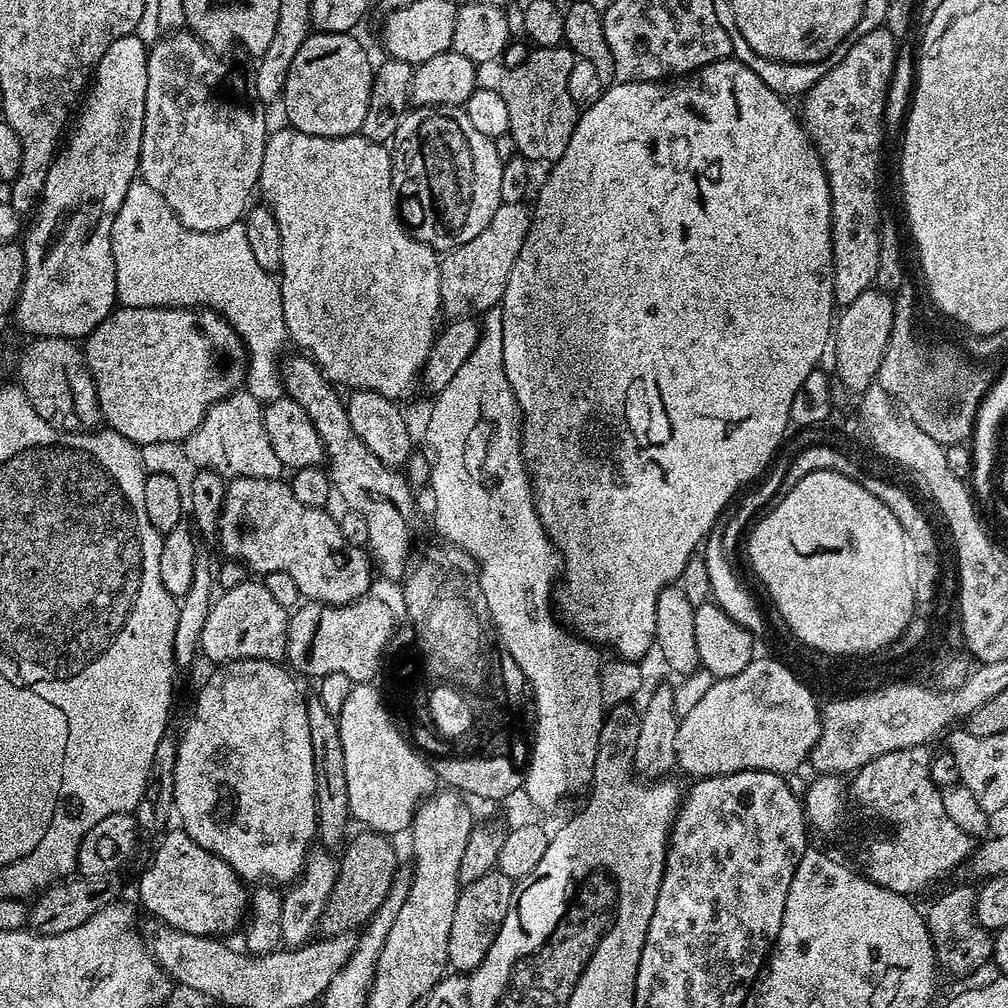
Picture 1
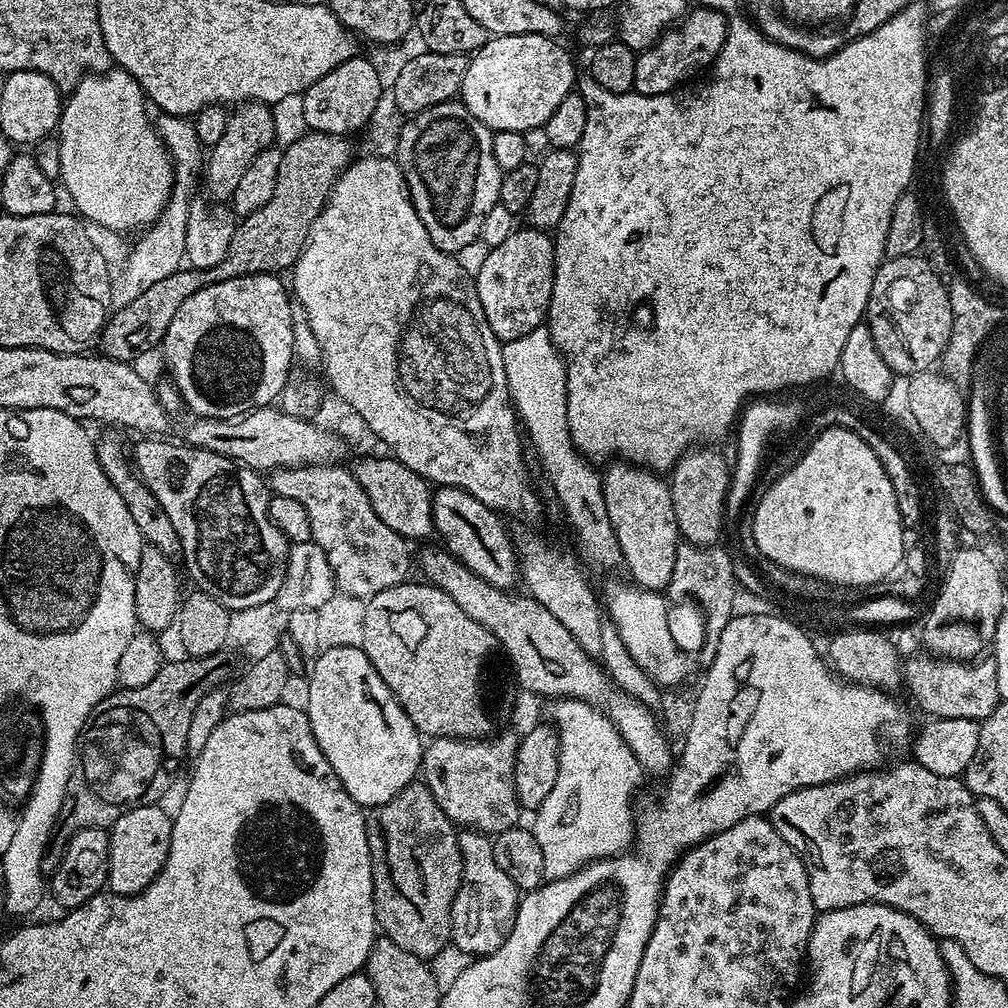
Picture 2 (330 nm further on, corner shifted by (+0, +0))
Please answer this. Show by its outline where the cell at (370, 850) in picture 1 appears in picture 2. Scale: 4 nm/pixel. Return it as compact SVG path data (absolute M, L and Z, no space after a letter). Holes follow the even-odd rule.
M413 782L406 785L401 792L394 794L390 802L381 804L379 808L373 808L367 813L368 841L370 842L370 854L372 855L372 873L374 874L374 902L376 903L376 923L379 931L387 939L392 940L402 950L410 950L410 954L420 957L421 960L431 961L432 956L438 954L440 950L450 944L452 938L452 907L454 898L458 894L458 886L462 882L462 870L464 869L464 855L460 853L460 847L456 841L458 835L457 825L438 806L434 794L428 789L428 785L423 782Z

